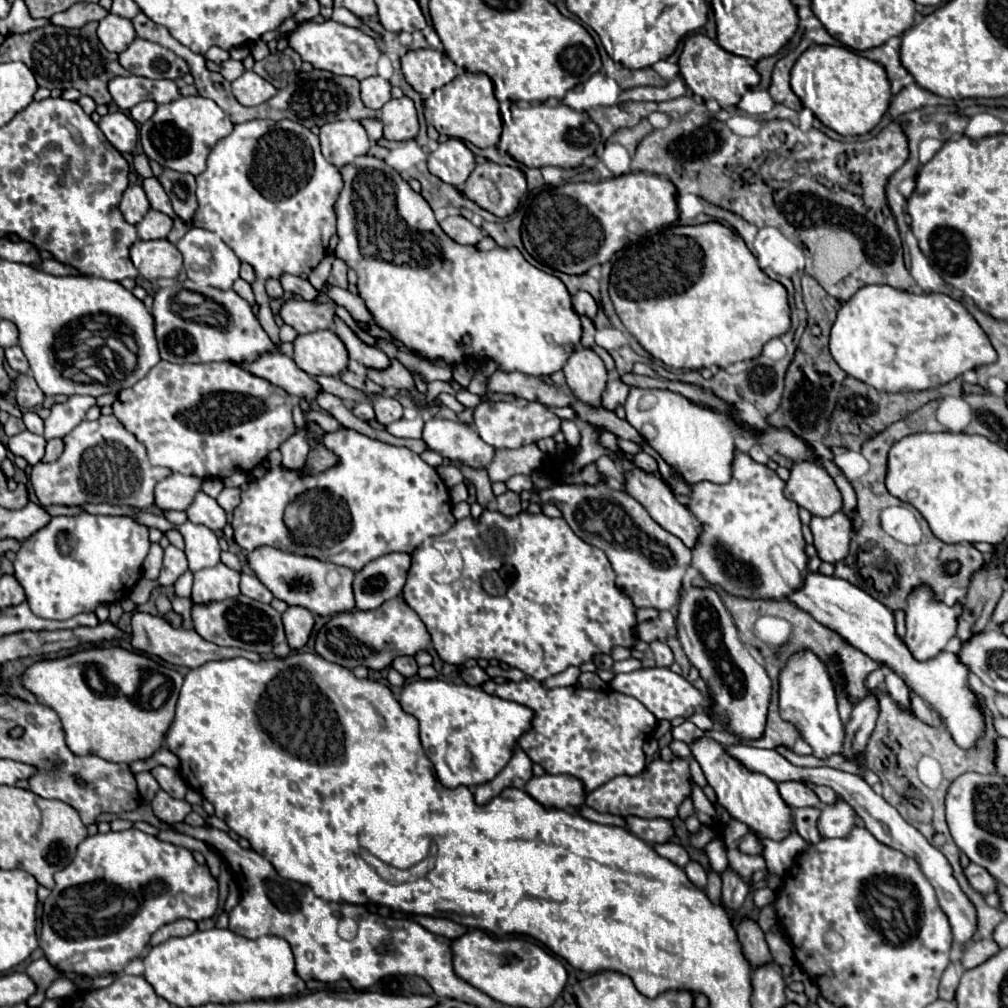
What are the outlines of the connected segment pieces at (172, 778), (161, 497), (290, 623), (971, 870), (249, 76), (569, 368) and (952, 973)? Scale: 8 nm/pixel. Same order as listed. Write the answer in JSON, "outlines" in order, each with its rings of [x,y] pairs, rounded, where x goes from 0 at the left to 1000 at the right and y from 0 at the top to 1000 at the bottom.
{"outlines":[[[[157,759],[149,767],[155,771],[155,775],[159,777],[159,781],[167,789],[171,789],[175,793],[183,793],[183,789],[185,789],[185,777],[181,775],[181,771],[173,763],[163,761],[163,759]]],[[[171,469],[167,475],[155,481],[153,499],[161,507],[167,507],[167,505],[185,507],[187,499],[190,499],[190,495],[194,493],[194,487],[198,485],[200,485],[200,475],[194,475],[192,471]]],[[[286,602],[280,608],[282,624],[284,624],[284,636],[290,644],[298,644],[304,640],[308,626],[312,622],[312,610],[304,602]]],[[[962,856],[962,858],[956,862],[956,868],[958,868],[960,876],[962,876],[968,884],[972,884],[972,886],[984,886],[984,884],[988,882],[986,870],[984,870],[976,860],[972,860],[972,858]]],[[[242,70],[232,82],[230,82],[230,92],[236,98],[236,102],[250,106],[258,104],[274,94],[274,86],[254,74],[252,70]]],[[[587,346],[569,348],[560,362],[560,372],[575,398],[595,402],[595,392],[603,380],[601,364],[595,352],[591,352]]],[[[942,955],[933,971],[933,979],[931,979],[931,985],[933,985],[933,991],[938,991],[938,993],[946,993],[946,987],[948,987],[948,979],[950,979],[950,973],[952,973],[952,963],[948,961],[946,955]]]]}

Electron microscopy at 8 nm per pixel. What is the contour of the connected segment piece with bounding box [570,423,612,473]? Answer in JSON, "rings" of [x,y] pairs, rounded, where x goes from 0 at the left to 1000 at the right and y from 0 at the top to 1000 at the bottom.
{"rings":[[[579,420],[575,432],[577,432],[577,436],[575,436],[575,447],[573,447],[571,455],[569,455],[569,461],[567,461],[565,469],[577,465],[579,461],[591,457],[597,451],[601,451],[601,453],[607,455],[607,447],[599,447],[599,443],[595,443],[595,439],[591,439],[591,424]]]}

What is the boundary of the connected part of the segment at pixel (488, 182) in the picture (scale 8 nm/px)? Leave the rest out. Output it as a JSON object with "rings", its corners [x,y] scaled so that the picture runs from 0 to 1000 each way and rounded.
{"rings":[[[480,160],[472,164],[472,168],[466,172],[466,176],[460,182],[460,193],[474,201],[478,207],[490,211],[492,215],[504,215],[512,209],[516,195],[522,191],[522,176],[516,168],[504,166],[504,164],[494,164],[488,160]]]}

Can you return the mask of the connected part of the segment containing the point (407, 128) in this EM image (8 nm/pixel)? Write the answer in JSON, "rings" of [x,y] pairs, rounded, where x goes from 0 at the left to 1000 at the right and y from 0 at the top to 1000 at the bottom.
{"rings":[[[405,96],[387,98],[377,108],[377,118],[381,122],[381,136],[389,140],[405,140],[415,134],[415,112]]]}

